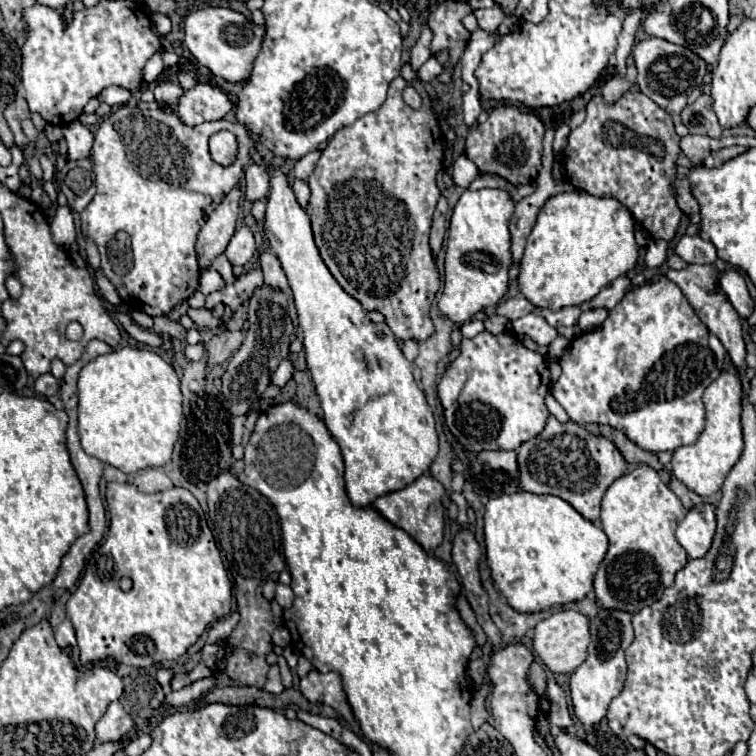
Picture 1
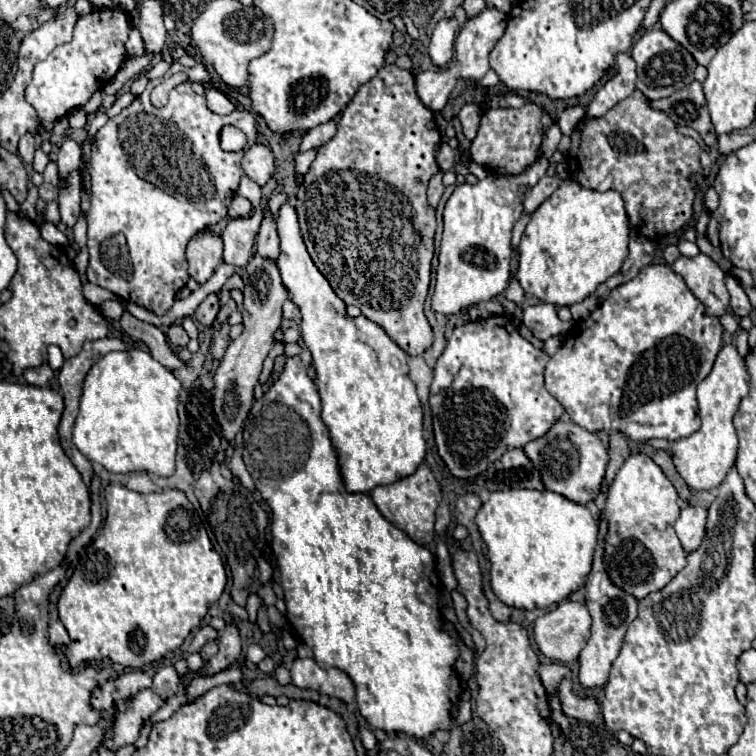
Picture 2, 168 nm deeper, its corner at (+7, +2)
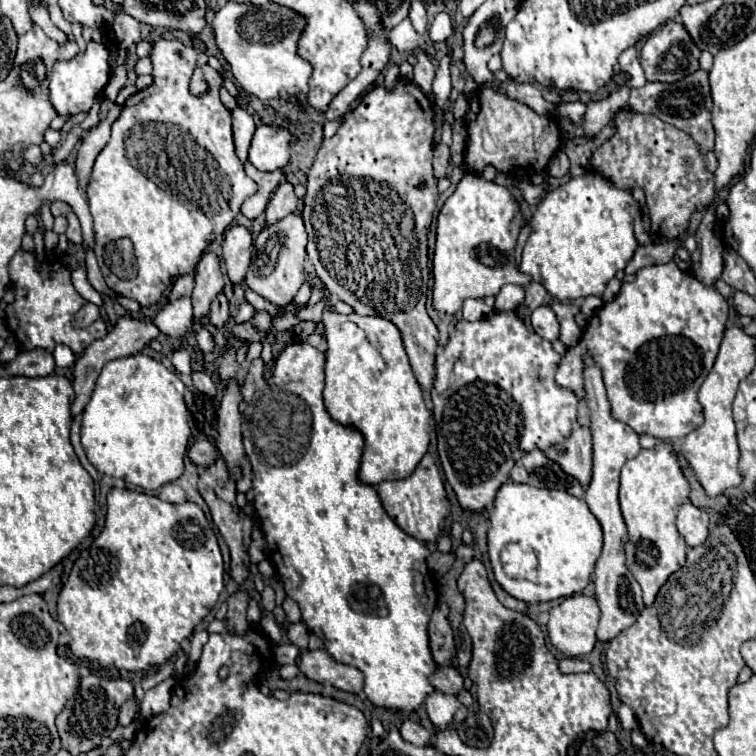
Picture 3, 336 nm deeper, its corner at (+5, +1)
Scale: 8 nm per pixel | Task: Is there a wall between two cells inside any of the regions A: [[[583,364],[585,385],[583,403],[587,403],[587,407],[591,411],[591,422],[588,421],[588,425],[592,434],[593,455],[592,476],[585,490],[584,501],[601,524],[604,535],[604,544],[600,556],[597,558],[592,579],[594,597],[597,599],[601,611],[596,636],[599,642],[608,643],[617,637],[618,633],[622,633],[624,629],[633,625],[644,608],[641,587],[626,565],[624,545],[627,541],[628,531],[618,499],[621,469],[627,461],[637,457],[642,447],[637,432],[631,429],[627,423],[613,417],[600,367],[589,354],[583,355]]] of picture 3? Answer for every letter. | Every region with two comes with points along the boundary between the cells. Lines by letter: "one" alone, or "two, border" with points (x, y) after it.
A: one

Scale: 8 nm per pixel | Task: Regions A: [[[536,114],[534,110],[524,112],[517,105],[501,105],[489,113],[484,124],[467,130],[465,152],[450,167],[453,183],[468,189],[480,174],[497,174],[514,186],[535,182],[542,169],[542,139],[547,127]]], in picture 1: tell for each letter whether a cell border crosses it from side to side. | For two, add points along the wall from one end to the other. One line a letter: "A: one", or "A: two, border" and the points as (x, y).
A: two, border (464, 153), (473, 163), (481, 173)

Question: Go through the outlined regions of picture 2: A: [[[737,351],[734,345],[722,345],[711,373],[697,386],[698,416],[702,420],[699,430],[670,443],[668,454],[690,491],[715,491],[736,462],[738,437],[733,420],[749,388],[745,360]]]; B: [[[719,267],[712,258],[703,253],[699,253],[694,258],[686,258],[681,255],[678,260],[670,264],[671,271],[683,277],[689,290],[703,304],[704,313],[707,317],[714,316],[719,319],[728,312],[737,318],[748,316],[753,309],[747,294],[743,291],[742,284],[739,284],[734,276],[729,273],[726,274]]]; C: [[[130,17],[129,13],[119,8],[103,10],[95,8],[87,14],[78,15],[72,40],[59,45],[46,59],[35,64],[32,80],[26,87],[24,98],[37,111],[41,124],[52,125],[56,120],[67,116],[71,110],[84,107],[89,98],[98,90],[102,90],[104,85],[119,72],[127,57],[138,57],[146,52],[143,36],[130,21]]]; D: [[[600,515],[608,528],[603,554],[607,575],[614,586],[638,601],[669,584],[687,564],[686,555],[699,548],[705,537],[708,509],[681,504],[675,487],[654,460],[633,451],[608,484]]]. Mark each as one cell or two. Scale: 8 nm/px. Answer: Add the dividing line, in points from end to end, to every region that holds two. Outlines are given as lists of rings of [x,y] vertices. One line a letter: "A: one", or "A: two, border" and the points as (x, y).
A: one
B: two, border (726, 274), (724, 284), (729, 294), (730, 311)
C: two, border (133, 25), (124, 43), (128, 56)
D: two, border (682, 504), (673, 524), (673, 529), (680, 545), (687, 553)

